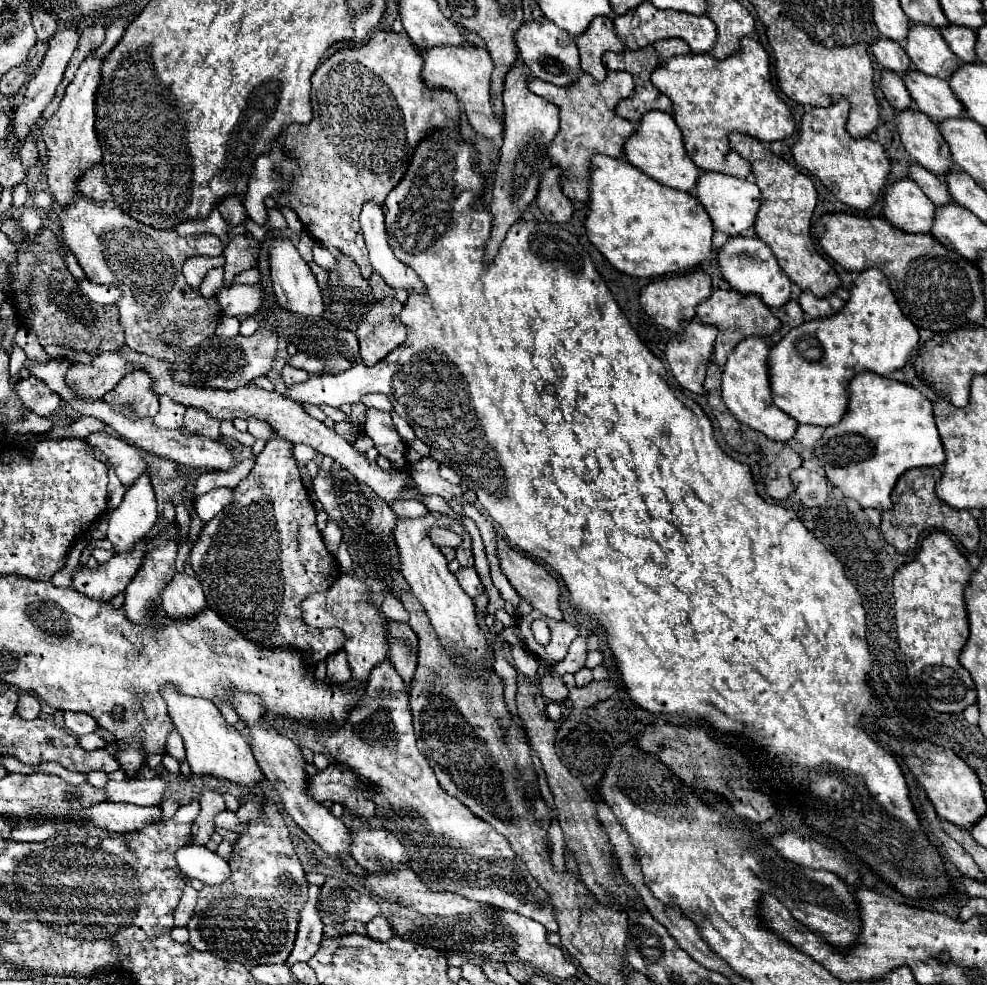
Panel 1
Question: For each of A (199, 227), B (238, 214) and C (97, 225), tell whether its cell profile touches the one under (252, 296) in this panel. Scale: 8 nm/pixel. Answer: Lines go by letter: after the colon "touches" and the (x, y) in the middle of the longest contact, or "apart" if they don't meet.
A: apart
B: apart
C: touches (217, 305)

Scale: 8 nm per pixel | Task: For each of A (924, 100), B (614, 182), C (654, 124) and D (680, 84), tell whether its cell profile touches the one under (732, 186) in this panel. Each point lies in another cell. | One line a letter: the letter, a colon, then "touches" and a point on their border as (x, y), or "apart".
A: apart
B: touches (705, 210)
C: touches (697, 181)
D: touches (726, 174)

